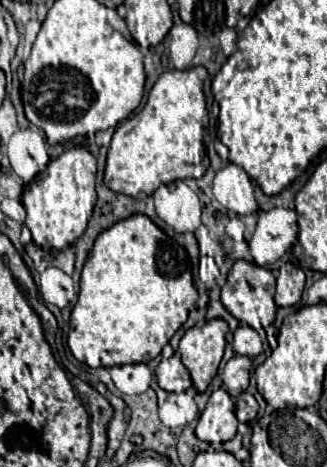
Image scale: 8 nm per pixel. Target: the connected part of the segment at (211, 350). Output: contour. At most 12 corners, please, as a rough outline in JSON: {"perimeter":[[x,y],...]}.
{"perimeter":[[228,324],[186,330],[178,354],[198,392],[218,372]]}

